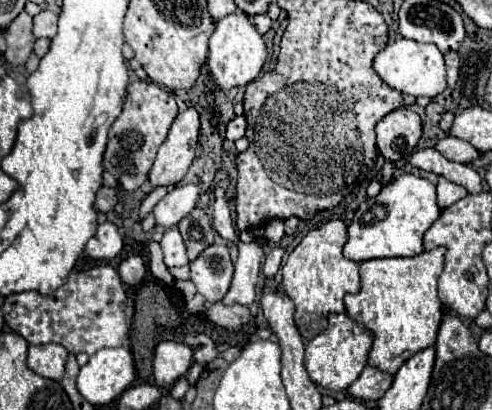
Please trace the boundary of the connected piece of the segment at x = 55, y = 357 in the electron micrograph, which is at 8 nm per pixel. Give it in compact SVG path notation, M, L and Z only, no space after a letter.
M43 344L43 346L29 346L27 366L37 372L39 376L61 380L65 372L67 350L61 344Z

